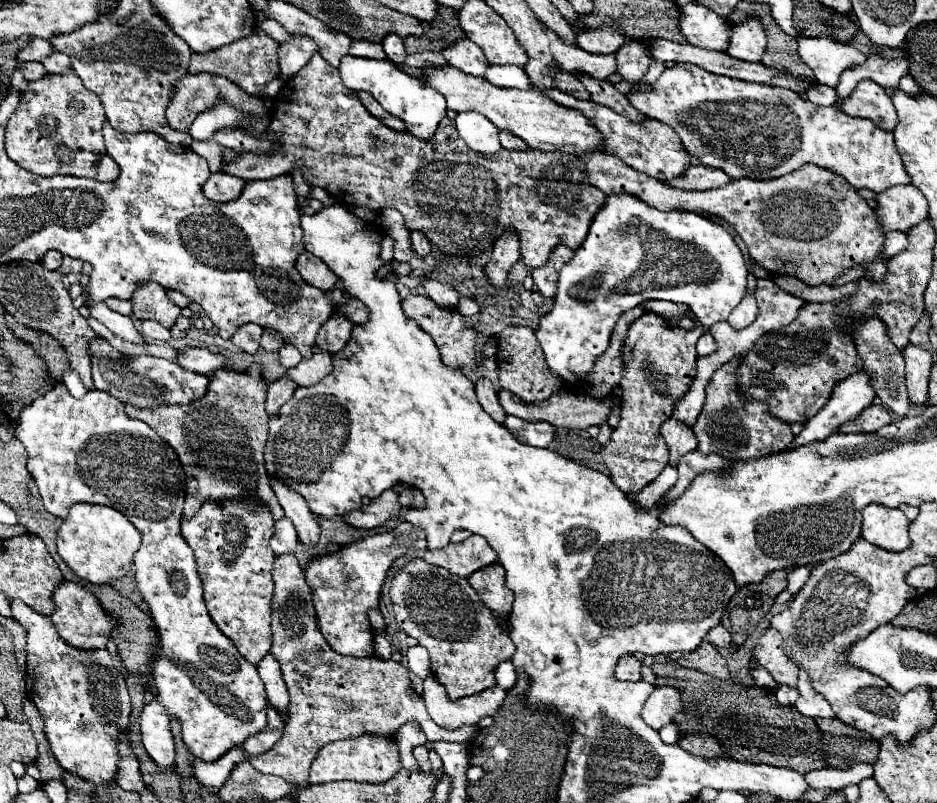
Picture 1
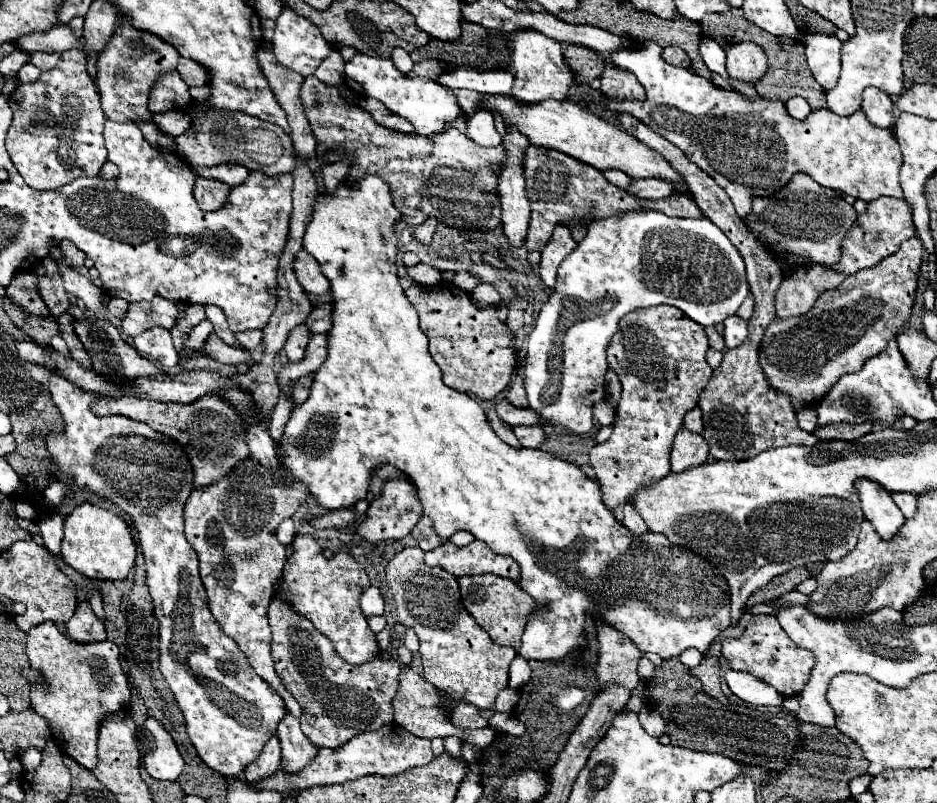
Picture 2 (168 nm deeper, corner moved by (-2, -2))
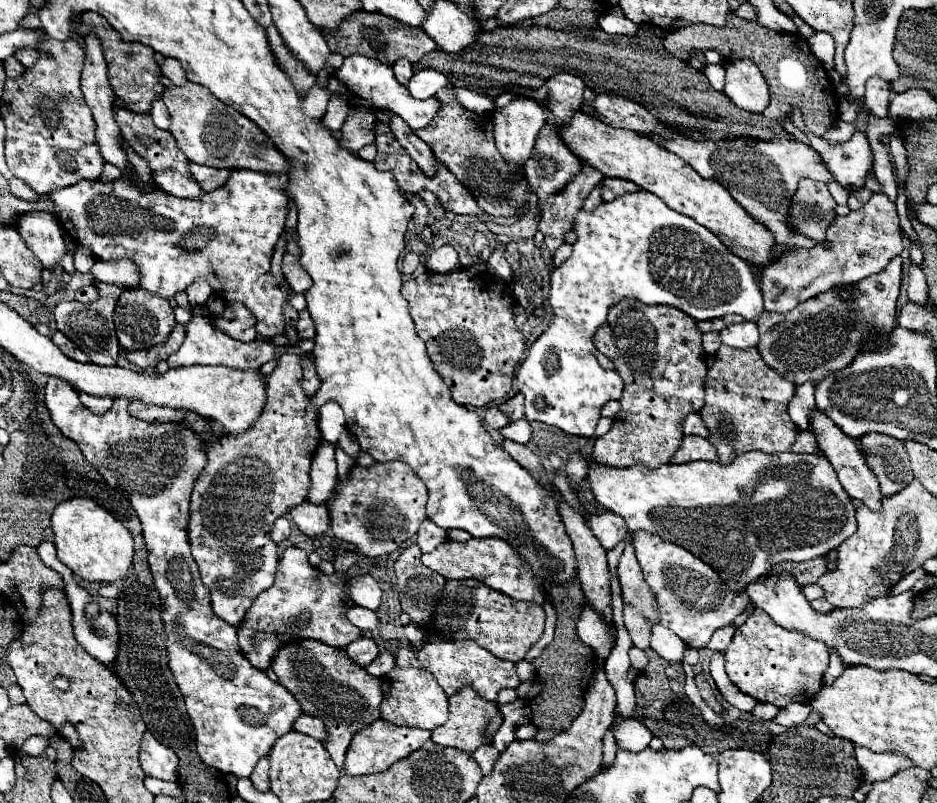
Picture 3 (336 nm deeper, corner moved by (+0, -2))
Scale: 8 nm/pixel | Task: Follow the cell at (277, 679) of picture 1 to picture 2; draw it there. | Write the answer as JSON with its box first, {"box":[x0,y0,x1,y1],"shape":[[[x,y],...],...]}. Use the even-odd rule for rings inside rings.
{"box":[277,711,317,773],"shape":[[[289,711],[279,721],[277,737],[279,737],[281,749],[283,749],[283,753],[281,753],[283,771],[287,771],[287,773],[301,771],[301,767],[305,767],[305,763],[309,763],[313,759],[313,755],[317,753],[317,747],[301,733],[299,719],[293,717]]]}

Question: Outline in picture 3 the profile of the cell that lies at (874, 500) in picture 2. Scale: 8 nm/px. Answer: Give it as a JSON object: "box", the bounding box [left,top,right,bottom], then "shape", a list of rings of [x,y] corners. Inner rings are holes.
{"box":[809,407,883,511],"shape":[[[815,407],[815,409],[811,411],[811,415],[809,415],[809,425],[811,425],[809,429],[811,429],[811,431],[815,433],[815,437],[817,437],[819,451],[821,451],[821,453],[829,459],[829,463],[833,465],[833,469],[835,469],[835,473],[837,473],[841,485],[843,485],[843,489],[845,489],[851,497],[855,497],[855,499],[867,503],[867,507],[871,507],[873,511],[877,511],[883,495],[881,495],[881,491],[879,491],[879,483],[877,483],[875,475],[873,475],[871,469],[867,467],[867,463],[865,463],[863,455],[859,453],[855,441],[853,441],[851,437],[847,437],[847,435],[845,435],[823,411],[819,411],[817,407]]]}

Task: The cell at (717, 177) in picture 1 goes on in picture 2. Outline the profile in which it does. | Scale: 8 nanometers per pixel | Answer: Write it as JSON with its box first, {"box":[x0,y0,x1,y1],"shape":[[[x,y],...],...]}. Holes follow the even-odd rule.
{"box":[627,179,675,199],"shape":[[[635,179],[627,191],[641,199],[665,199],[675,193],[675,183],[663,179]]]}

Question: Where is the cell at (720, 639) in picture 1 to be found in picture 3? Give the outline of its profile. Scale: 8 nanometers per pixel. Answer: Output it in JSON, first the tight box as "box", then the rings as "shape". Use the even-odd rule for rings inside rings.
{"box":[725,609,829,709],"shape":[[[753,609],[747,621],[735,629],[733,643],[725,651],[725,659],[727,659],[725,665],[727,675],[739,687],[739,691],[755,697],[761,703],[773,703],[779,709],[783,709],[789,703],[811,703],[817,691],[821,689],[823,675],[829,667],[829,651],[823,641],[812,639],[799,631],[783,629],[763,609]]]}

